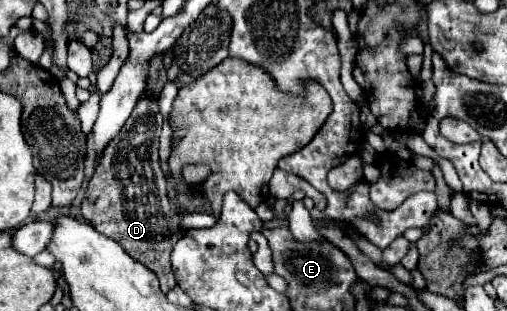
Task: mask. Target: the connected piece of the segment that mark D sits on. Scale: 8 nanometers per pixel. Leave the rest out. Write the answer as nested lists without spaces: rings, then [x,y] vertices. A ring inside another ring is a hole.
[[[149,93],[141,95],[125,127],[117,133],[117,139],[99,155],[81,203],[81,215],[99,233],[117,241],[133,259],[155,271],[161,281],[161,291],[167,293],[177,285],[171,271],[171,249],[187,231],[181,229],[183,213],[173,211],[167,197],[167,179],[159,161],[161,127],[159,97],[151,97]]]

